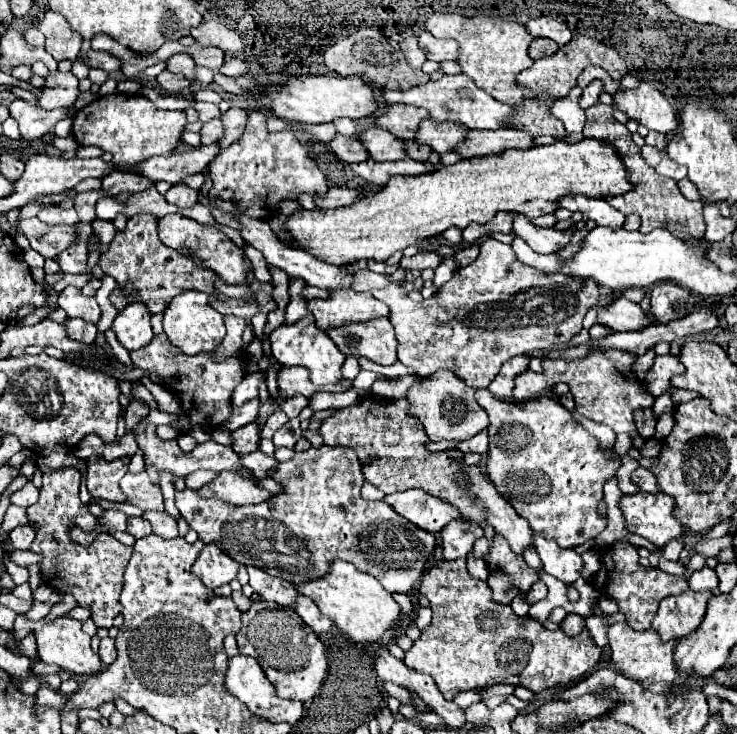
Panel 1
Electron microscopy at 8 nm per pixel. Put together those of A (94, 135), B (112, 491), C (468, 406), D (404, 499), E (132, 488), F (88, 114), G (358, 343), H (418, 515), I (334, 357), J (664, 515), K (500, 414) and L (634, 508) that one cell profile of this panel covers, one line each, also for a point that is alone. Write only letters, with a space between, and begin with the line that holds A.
A F
B
C
D H
E
G
I
J L
K

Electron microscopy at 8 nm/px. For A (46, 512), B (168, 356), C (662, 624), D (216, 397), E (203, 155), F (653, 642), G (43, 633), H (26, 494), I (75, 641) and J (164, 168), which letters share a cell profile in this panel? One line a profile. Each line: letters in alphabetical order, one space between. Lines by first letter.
A
B D
C
E J
F
G I
H

